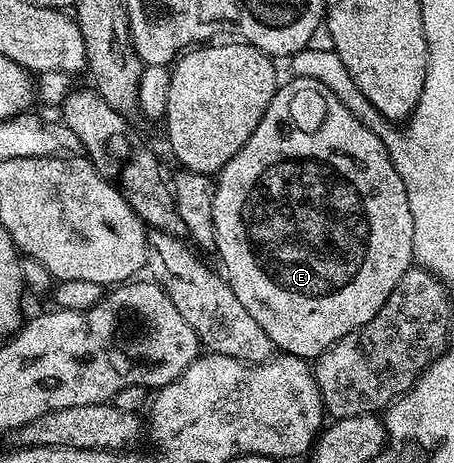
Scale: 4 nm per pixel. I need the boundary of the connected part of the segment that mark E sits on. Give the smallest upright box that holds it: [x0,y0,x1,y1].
[215,77,414,361]

